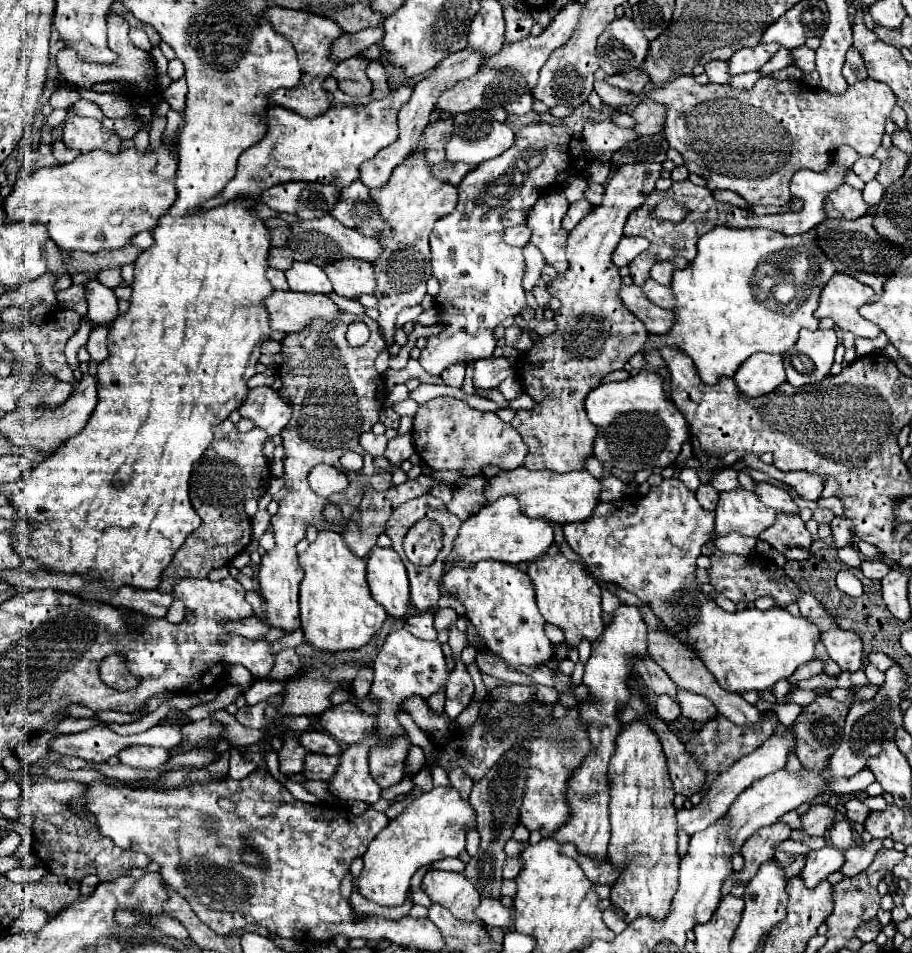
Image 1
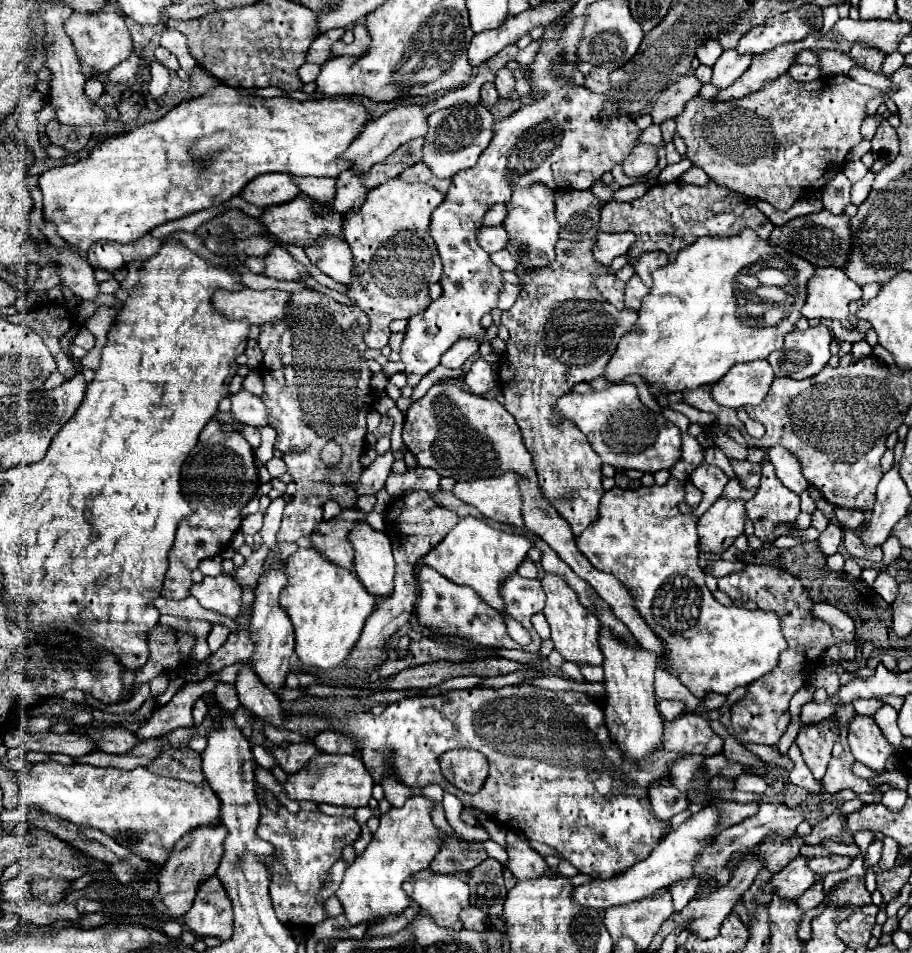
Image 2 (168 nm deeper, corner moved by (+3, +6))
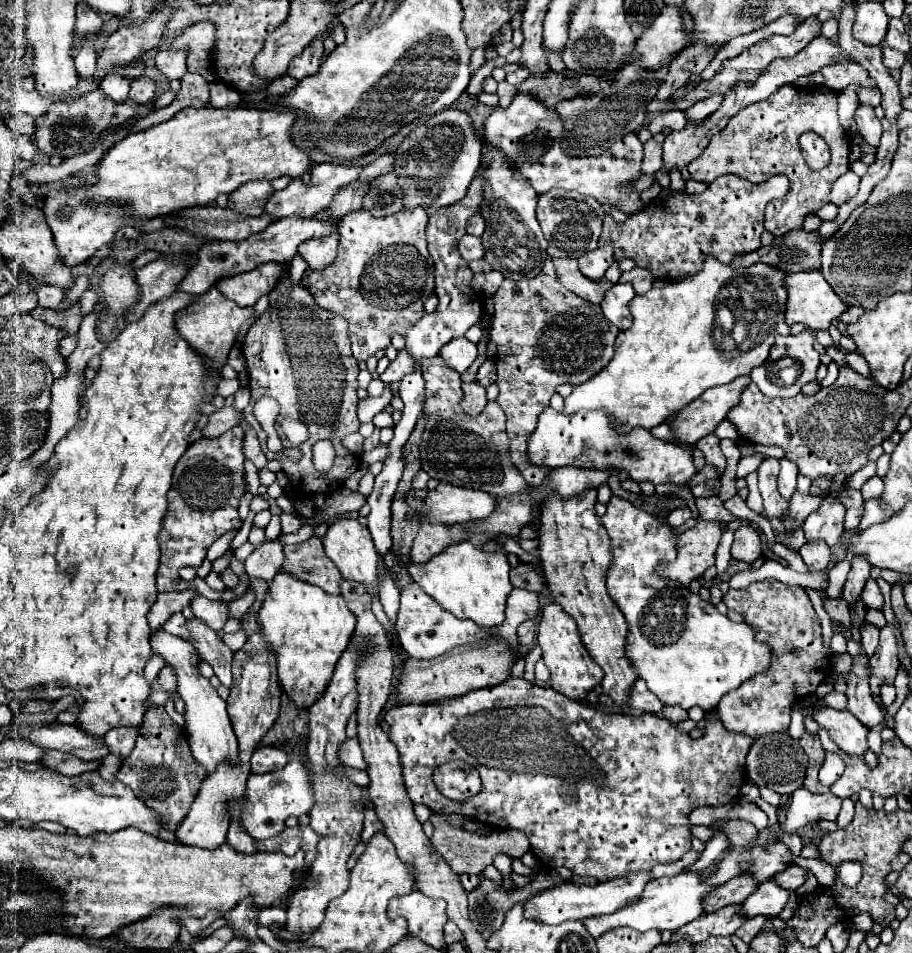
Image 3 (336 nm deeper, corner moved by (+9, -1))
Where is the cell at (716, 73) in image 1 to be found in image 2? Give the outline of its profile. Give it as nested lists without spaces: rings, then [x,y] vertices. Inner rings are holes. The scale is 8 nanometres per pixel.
[[[708,40],[706,44],[702,42],[700,48],[696,50],[696,58],[700,60],[700,64],[706,64],[706,66],[712,66],[722,54],[722,46],[718,40]]]

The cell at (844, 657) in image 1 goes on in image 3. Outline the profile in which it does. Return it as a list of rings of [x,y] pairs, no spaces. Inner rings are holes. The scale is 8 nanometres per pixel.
[[[774,579],[758,581],[748,589],[728,589],[722,599],[728,609],[744,615],[744,621],[758,629],[760,641],[772,647],[772,665],[766,673],[756,675],[742,683],[736,691],[728,693],[722,703],[718,703],[718,713],[722,725],[728,731],[744,733],[752,739],[770,733],[788,731],[790,709],[800,699],[800,695],[814,693],[818,683],[828,679],[828,653],[822,643],[822,631],[818,615],[802,587],[792,587]]]

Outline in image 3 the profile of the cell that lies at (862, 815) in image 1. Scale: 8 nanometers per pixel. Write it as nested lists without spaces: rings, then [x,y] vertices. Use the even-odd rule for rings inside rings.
[[[782,841],[762,847],[762,849],[756,847],[752,855],[754,855],[754,865],[748,871],[752,871],[758,881],[772,879],[778,871],[784,871],[788,865],[792,865],[794,857],[796,857],[790,851],[790,847]]]

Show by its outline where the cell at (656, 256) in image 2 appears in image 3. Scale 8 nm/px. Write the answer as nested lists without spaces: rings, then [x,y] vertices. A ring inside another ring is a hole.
[[[634,267],[632,271],[622,273],[620,283],[630,283],[630,285],[634,287],[636,295],[642,295],[642,293],[646,293],[646,291],[652,289],[654,279],[656,279],[656,277],[650,275],[650,271],[646,271],[646,269],[642,269],[642,267]]]

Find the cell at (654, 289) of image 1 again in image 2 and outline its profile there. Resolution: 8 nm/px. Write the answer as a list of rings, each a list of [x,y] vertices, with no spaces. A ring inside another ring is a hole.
[[[634,274],[628,282],[626,282],[626,292],[624,292],[624,306],[630,310],[638,310],[642,298],[648,294],[650,290],[644,286],[644,282],[640,280],[638,274]]]

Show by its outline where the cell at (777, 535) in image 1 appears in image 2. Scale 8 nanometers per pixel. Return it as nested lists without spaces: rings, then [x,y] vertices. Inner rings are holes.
[[[772,462],[762,464],[762,478],[758,494],[746,502],[748,518],[754,522],[754,534],[764,540],[772,542],[772,530],[780,522],[794,522],[800,514],[800,498],[798,494],[790,492],[774,472]]]

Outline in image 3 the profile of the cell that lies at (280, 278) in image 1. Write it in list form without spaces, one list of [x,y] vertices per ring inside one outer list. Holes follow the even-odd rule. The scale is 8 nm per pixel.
[[[286,217],[286,219],[278,219],[276,223],[266,227],[262,233],[252,235],[250,239],[244,239],[240,243],[234,243],[234,241],[204,243],[198,249],[198,263],[188,271],[188,275],[182,279],[178,289],[200,295],[200,293],[208,291],[218,281],[220,275],[222,277],[240,275],[240,273],[246,273],[246,271],[250,271],[262,263],[268,263],[268,261],[288,262],[297,253],[298,245],[302,241],[312,239],[312,237],[326,237],[326,235],[334,233],[336,229],[338,229],[338,221],[332,217],[326,217],[326,219],[320,219],[320,217]]]

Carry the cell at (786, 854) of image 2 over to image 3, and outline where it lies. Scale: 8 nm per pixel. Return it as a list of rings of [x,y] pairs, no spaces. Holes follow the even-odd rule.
[[[746,873],[738,879],[732,879],[730,883],[724,883],[722,887],[718,887],[718,891],[712,891],[706,899],[704,899],[704,909],[706,913],[714,913],[726,905],[732,903],[744,903],[746,897],[750,893],[754,893],[754,889],[758,889],[758,879],[752,873]]]

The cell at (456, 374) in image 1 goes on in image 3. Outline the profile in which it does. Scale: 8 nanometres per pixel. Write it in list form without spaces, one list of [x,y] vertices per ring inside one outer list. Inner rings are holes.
[[[458,337],[440,349],[440,357],[446,361],[446,365],[458,373],[464,373],[474,363],[476,355],[476,345],[470,343],[466,337]]]

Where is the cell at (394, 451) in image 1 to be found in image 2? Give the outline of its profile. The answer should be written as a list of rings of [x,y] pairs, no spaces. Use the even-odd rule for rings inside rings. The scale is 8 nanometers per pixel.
[[[392,452],[378,456],[368,468],[364,468],[360,480],[356,484],[352,484],[352,488],[356,490],[358,496],[366,496],[366,494],[376,494],[380,488],[384,488],[384,482],[390,474],[390,466],[394,462]]]

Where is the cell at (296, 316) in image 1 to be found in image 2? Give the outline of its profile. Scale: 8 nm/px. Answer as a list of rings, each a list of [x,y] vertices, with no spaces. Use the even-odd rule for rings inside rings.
[[[216,290],[212,296],[212,306],[218,314],[226,316],[228,320],[248,320],[250,324],[262,326],[284,316],[288,298],[290,292],[282,290]]]

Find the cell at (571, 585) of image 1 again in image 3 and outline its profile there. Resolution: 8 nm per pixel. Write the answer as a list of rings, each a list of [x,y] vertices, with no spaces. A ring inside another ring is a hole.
[[[554,601],[546,603],[542,609],[542,617],[538,625],[538,645],[542,647],[542,659],[552,675],[550,687],[556,689],[558,693],[568,695],[570,699],[582,699],[590,689],[594,689],[602,681],[604,673],[586,651],[574,619],[570,619],[570,615],[566,615],[566,611],[562,611],[562,607],[558,607],[558,603]]]

